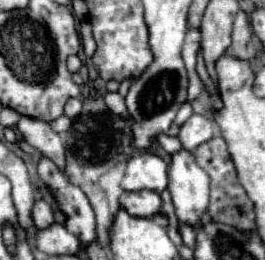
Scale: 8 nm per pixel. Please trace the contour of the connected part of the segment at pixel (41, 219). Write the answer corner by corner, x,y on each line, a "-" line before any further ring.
36,201
32,207
32,221
36,225
36,229
44,229
48,225
54,223
54,211
46,201

